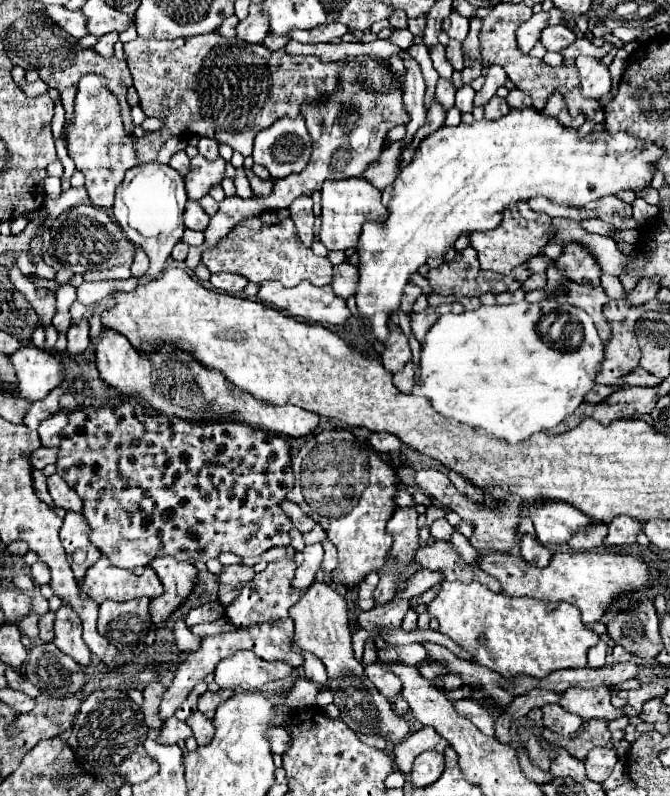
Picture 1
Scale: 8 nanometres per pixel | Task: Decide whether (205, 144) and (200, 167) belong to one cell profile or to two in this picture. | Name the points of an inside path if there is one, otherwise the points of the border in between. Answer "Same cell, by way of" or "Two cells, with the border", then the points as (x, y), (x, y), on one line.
Two cells, with the border (198, 154), (201, 154), (203, 157), (206, 157), (209, 161), (216, 161), (220, 157)

